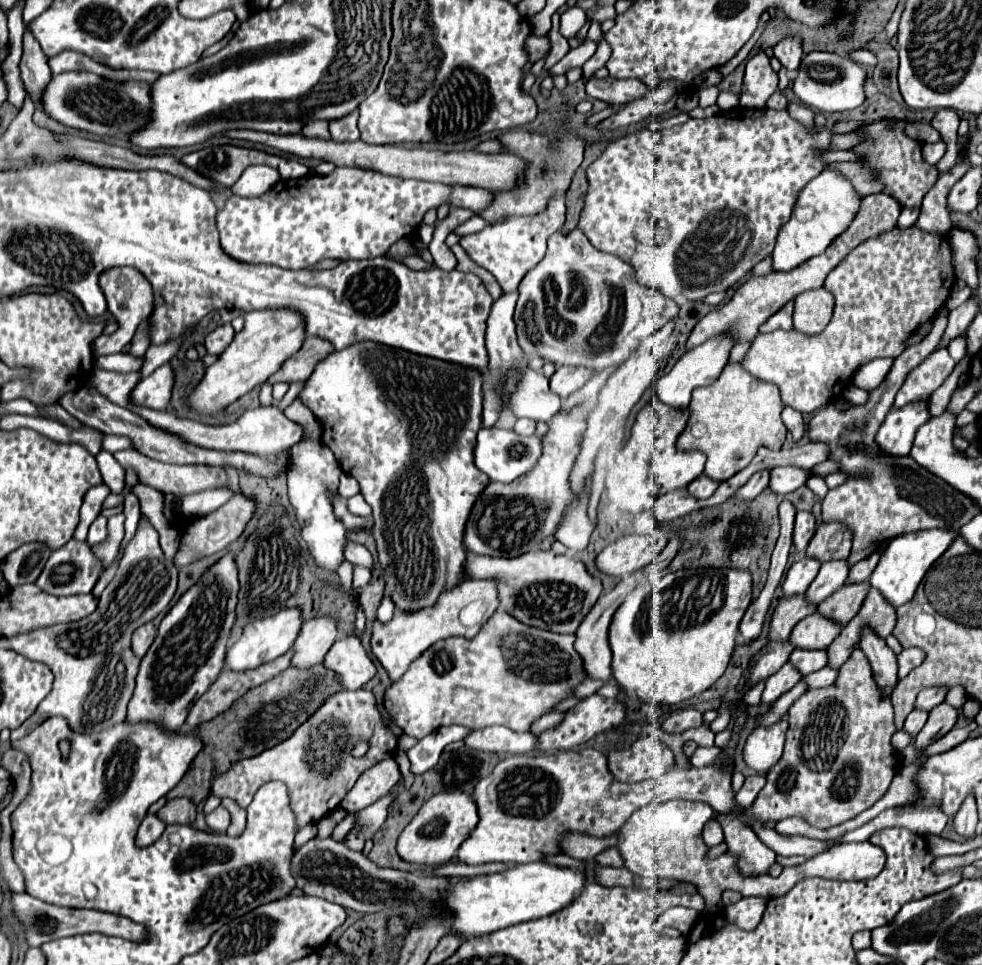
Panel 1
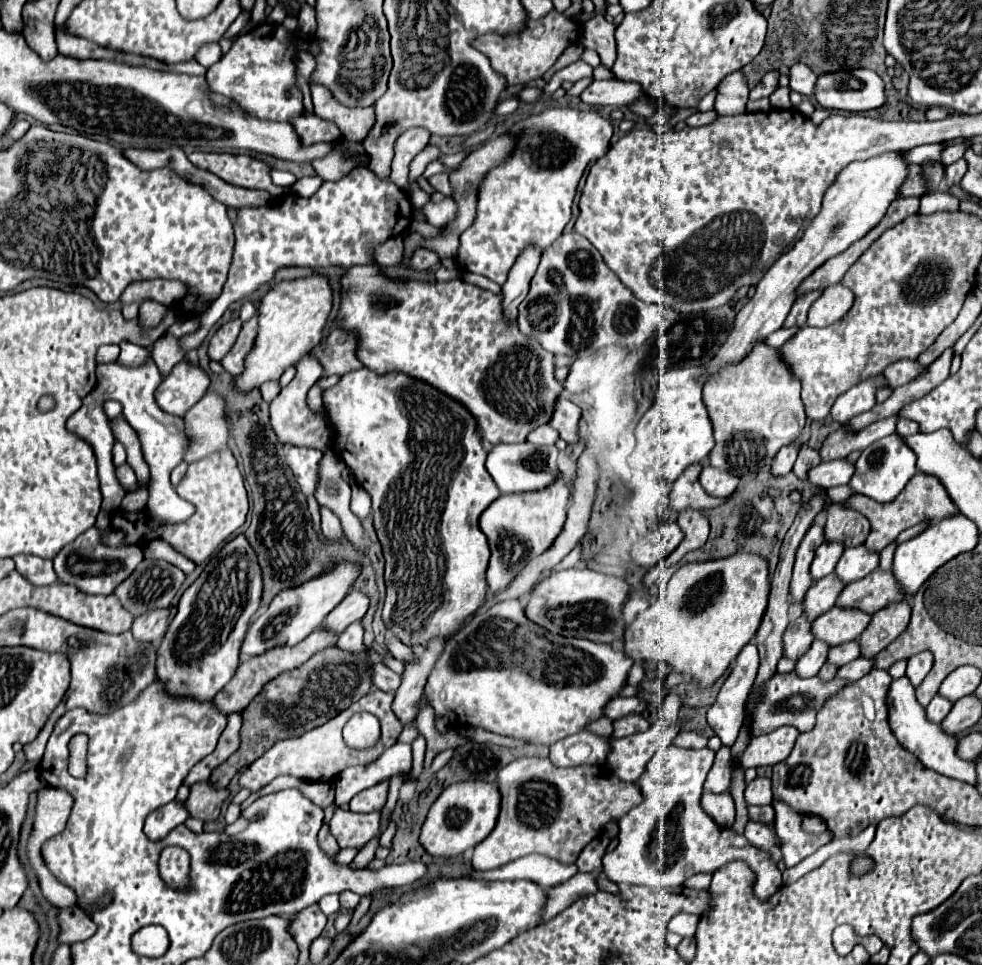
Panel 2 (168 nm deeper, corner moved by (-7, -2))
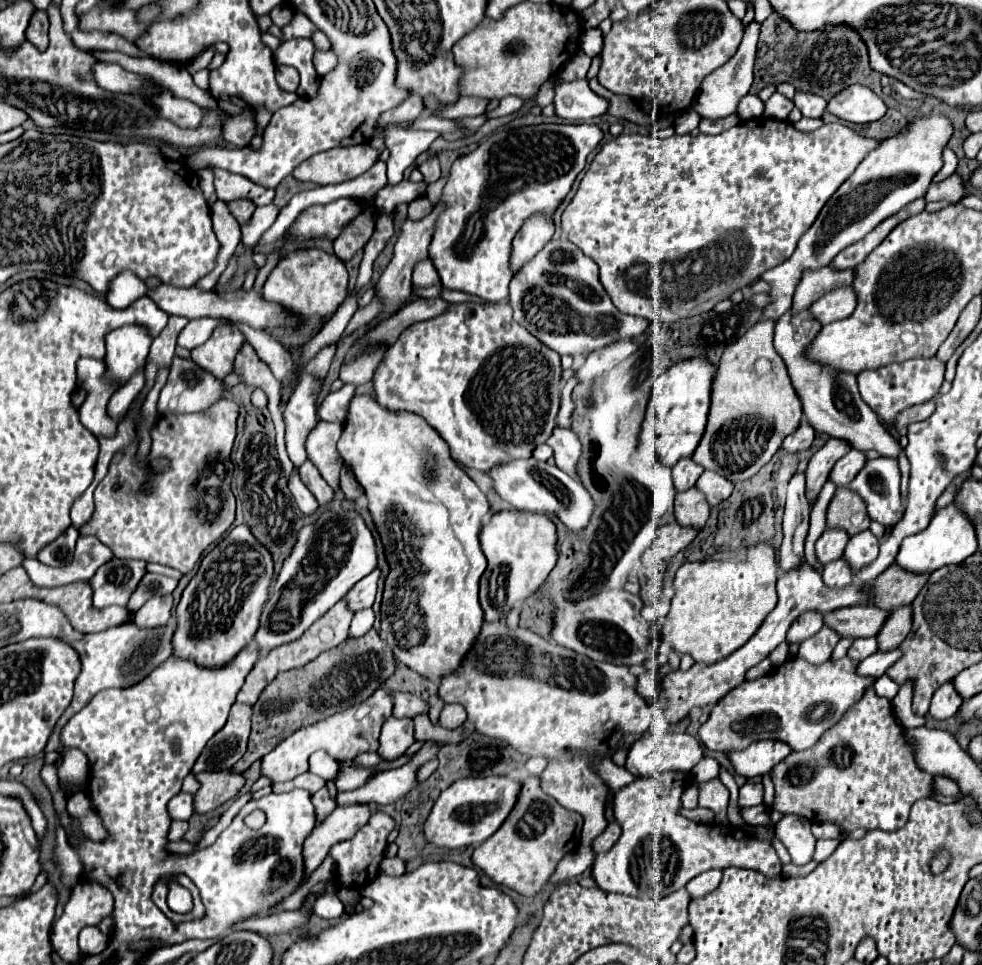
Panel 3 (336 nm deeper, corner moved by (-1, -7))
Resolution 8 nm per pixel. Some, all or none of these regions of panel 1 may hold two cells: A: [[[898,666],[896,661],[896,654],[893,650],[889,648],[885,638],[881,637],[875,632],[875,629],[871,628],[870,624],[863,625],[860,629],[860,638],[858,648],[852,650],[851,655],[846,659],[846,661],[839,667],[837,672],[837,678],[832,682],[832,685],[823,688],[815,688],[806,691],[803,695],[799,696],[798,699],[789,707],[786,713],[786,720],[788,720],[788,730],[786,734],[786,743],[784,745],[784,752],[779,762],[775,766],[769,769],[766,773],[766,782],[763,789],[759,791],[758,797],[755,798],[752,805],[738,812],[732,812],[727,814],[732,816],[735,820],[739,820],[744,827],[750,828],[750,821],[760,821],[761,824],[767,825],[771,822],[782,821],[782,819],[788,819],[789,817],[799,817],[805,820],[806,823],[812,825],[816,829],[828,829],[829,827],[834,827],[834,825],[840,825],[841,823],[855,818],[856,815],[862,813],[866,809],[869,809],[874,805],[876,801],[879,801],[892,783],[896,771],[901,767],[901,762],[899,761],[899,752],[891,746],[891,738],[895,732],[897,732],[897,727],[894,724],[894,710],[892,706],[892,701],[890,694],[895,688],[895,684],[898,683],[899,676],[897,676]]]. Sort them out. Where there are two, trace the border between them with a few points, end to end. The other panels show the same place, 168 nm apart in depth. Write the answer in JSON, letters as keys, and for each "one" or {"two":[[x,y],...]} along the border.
{"A":{"two":[[858,647],[870,664],[874,681],[885,694],[889,694]]}}

